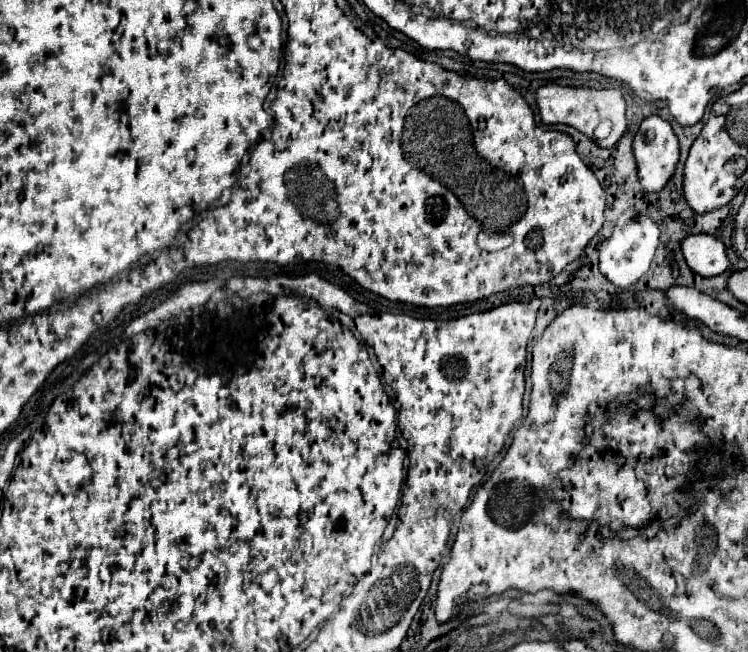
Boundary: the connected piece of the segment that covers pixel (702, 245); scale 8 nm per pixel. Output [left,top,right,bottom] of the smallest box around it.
[682,234,730,276]

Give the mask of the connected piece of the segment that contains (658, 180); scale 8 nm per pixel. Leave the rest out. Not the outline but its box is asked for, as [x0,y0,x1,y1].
[634,116,680,192]

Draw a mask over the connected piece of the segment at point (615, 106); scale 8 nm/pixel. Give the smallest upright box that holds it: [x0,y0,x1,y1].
[536,84,628,148]

